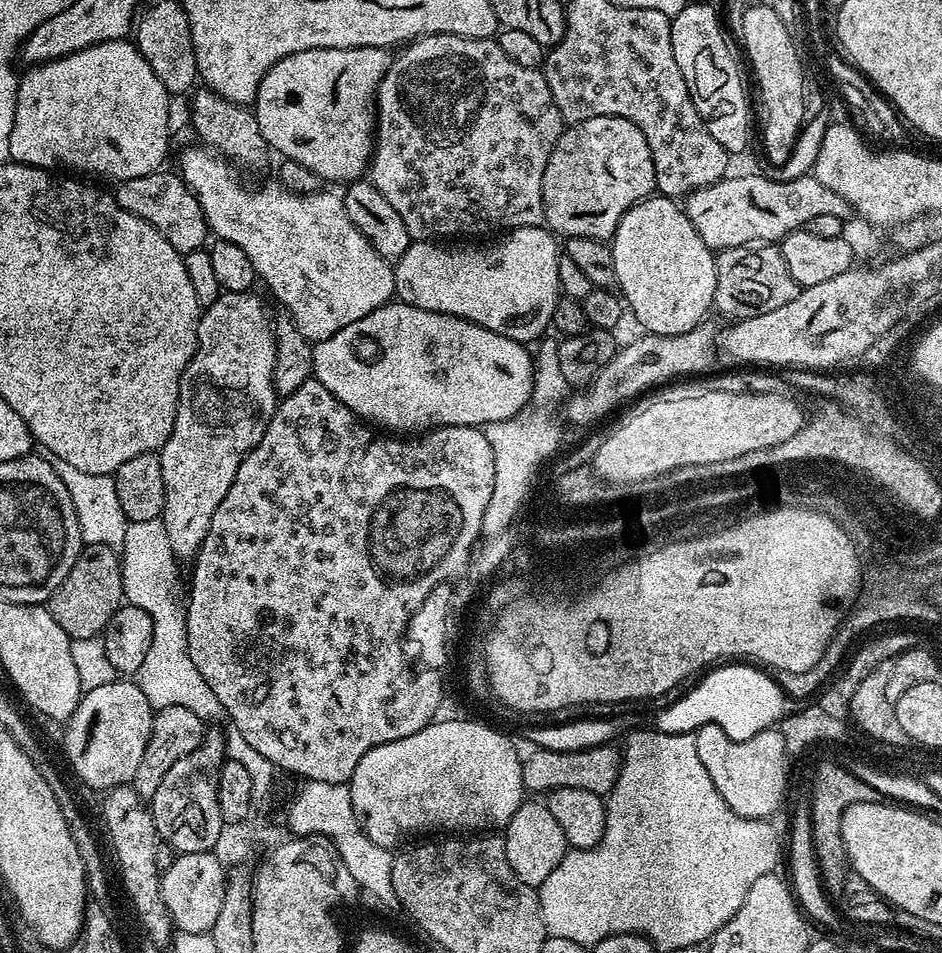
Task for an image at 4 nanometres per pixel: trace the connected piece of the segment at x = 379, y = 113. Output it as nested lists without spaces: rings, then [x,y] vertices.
[[[443,34],[439,36],[421,36],[411,41],[401,52],[404,53],[402,53],[401,56],[397,55],[395,59],[393,59],[391,66],[386,70],[386,74],[380,83],[380,89],[376,92],[376,126],[374,129],[372,159],[370,161],[370,179],[375,188],[382,190],[382,198],[386,198],[386,202],[390,202],[390,206],[394,206],[394,211],[398,213],[398,218],[402,218],[402,222],[406,222],[406,230],[408,231],[409,237],[411,237],[413,241],[426,240],[432,242],[437,238],[444,238],[440,236],[484,236],[487,232],[500,234],[505,230],[511,230],[513,228],[541,227],[541,225],[544,224],[542,178],[546,174],[546,162],[550,162],[550,154],[554,150],[558,138],[566,127],[562,114],[554,102],[554,94],[550,94],[550,86],[546,86],[546,78],[544,77],[543,71],[535,68],[527,68],[526,66],[517,66],[514,62],[510,62],[510,58],[506,58],[506,54],[502,54],[502,50],[496,44],[495,39],[479,40],[478,38],[462,38],[461,36],[445,36]]]

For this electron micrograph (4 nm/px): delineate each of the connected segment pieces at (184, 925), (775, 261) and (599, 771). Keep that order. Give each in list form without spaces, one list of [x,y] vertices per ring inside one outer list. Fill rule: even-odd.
[[[213,851],[177,855],[172,867],[163,872],[160,878],[162,902],[166,902],[173,925],[181,932],[211,933],[222,906],[225,883],[226,865]]]
[[[775,243],[743,244],[725,248],[716,256],[716,285],[712,302],[715,311],[729,316],[729,321],[749,320],[758,314],[770,314],[770,310],[786,306],[786,302],[794,299],[800,290],[800,285],[790,278],[786,258],[782,258]]]
[[[611,743],[580,750],[550,750],[537,747],[522,760],[522,778],[529,793],[547,794],[562,786],[574,786],[578,790],[590,790],[590,794],[607,797],[620,777],[622,752]]]

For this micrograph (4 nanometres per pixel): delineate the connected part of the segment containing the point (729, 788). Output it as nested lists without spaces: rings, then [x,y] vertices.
[[[706,724],[697,729],[694,735],[698,746],[698,759],[702,761],[702,766],[706,766],[710,782],[718,786],[718,794],[726,798],[726,806],[730,806],[734,814],[745,816],[747,820],[775,817],[780,803],[785,803],[790,787],[790,755],[780,731],[770,727],[745,740],[735,740],[727,736],[722,726]]]

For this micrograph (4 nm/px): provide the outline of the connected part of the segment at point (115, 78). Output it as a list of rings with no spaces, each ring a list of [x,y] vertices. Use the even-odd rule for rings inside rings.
[[[131,39],[95,44],[57,60],[33,64],[27,71],[19,77],[17,108],[10,131],[10,157],[15,163],[49,170],[55,169],[55,164],[61,164],[64,168],[89,172],[92,176],[101,176],[111,182],[146,178],[146,174],[154,174],[165,167],[168,140],[170,144],[170,94],[166,86],[158,82],[154,70],[150,70],[150,62],[142,58]]]

